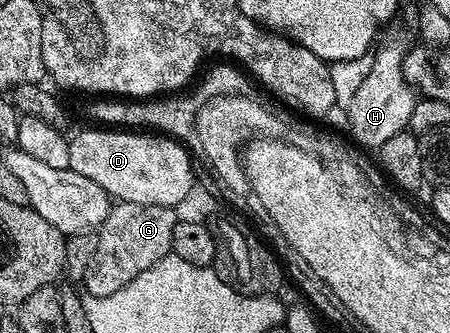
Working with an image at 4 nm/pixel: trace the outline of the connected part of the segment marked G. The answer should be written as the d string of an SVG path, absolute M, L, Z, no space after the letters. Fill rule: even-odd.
M123 201L110 208L105 222L96 234L97 246L85 269L84 292L90 297L115 295L119 287L127 287L135 275L147 271L171 251L171 231L175 231L178 214L167 205L140 205Z

